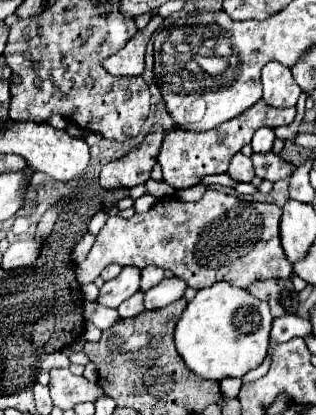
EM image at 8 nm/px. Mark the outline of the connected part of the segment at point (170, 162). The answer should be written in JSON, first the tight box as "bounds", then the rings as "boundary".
{"bounds":[158,100,296,190],"boundary":[[[260,100],[258,104],[254,104],[252,108],[248,108],[246,112],[238,114],[236,118],[220,124],[214,130],[206,130],[206,132],[186,132],[184,128],[178,128],[176,124],[172,126],[172,130],[166,134],[160,156],[158,156],[158,164],[162,166],[164,172],[164,182],[170,184],[176,190],[182,188],[190,188],[202,182],[204,176],[210,174],[224,174],[228,170],[228,164],[232,160],[232,156],[244,146],[250,144],[254,132],[262,126],[270,126],[270,128],[278,128],[284,124],[292,124],[296,118],[296,108],[274,108],[268,106],[264,100]]]}

